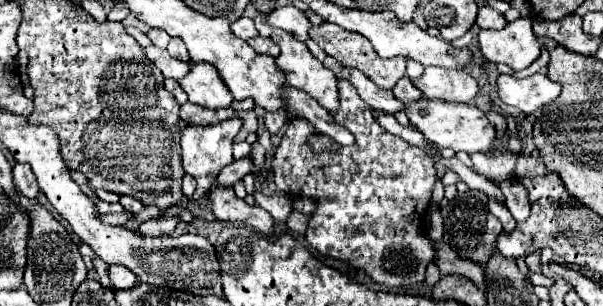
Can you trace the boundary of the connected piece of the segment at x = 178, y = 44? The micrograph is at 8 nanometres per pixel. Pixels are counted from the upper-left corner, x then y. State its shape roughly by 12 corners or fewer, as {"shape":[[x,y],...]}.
{"shape":[[170,40],[168,52],[172,58],[188,62],[188,52],[182,40]]}

